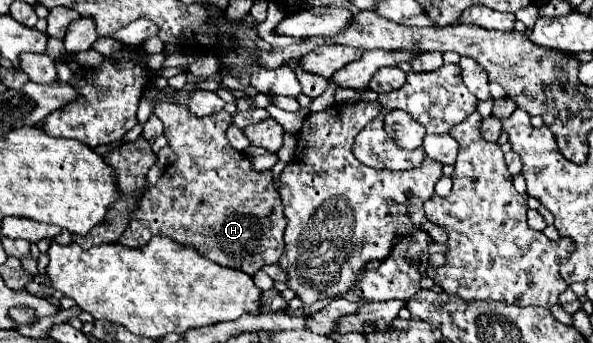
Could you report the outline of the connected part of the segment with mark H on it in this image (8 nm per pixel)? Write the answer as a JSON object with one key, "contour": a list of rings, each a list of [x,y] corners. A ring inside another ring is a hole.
{"contour":[[[159,103],[155,107],[155,115],[165,125],[163,135],[167,137],[169,147],[175,151],[177,161],[165,167],[163,177],[157,181],[157,185],[151,187],[151,191],[147,191],[145,197],[139,201],[139,207],[131,215],[129,225],[121,233],[117,243],[125,247],[139,247],[145,245],[153,235],[165,235],[175,239],[177,243],[193,245],[207,259],[225,267],[241,269],[247,275],[255,275],[263,265],[279,263],[285,247],[283,231],[287,225],[283,205],[275,191],[271,171],[253,171],[249,159],[227,143],[225,131],[231,123],[231,115],[227,111],[219,111],[207,117],[195,117],[193,113],[187,113],[185,105],[175,103]]]}

